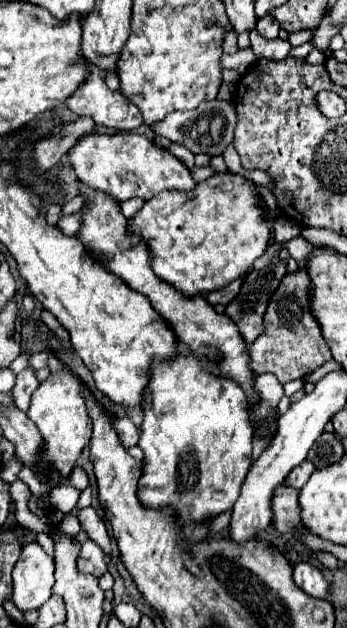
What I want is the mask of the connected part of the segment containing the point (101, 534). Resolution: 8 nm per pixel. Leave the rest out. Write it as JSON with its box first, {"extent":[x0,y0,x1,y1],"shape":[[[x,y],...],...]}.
{"extent":[78,507,110,555],"shape":[[[92,507],[80,509],[80,511],[78,511],[78,521],[80,521],[82,531],[86,531],[88,537],[90,537],[96,545],[100,545],[100,547],[106,551],[106,555],[110,555],[110,537],[108,537],[108,533],[106,533],[104,521],[96,515],[96,511],[94,511]]]}

